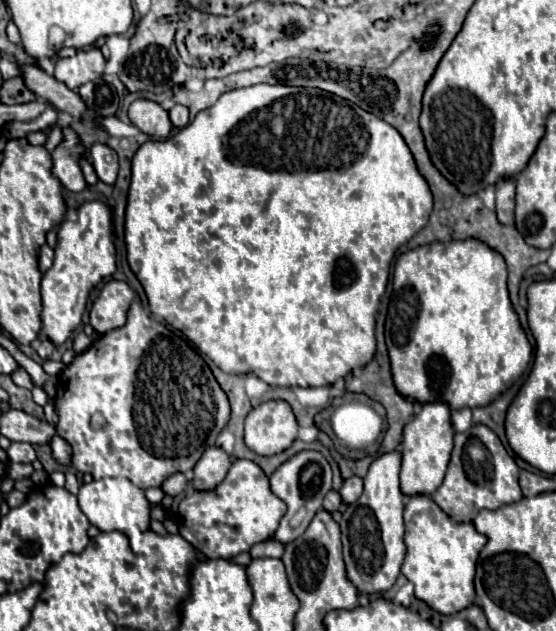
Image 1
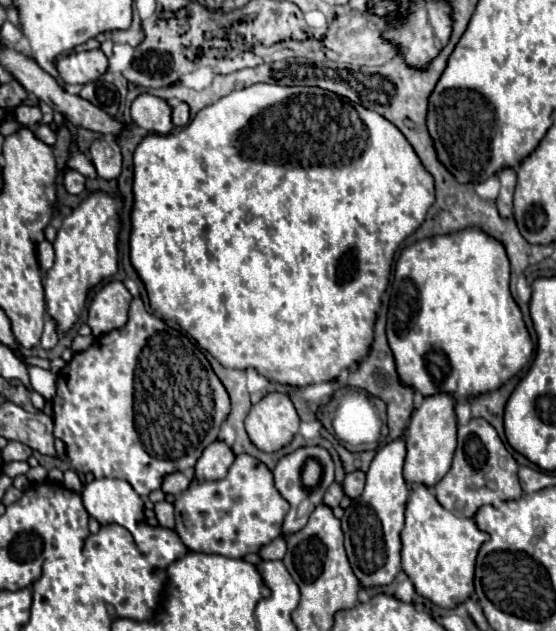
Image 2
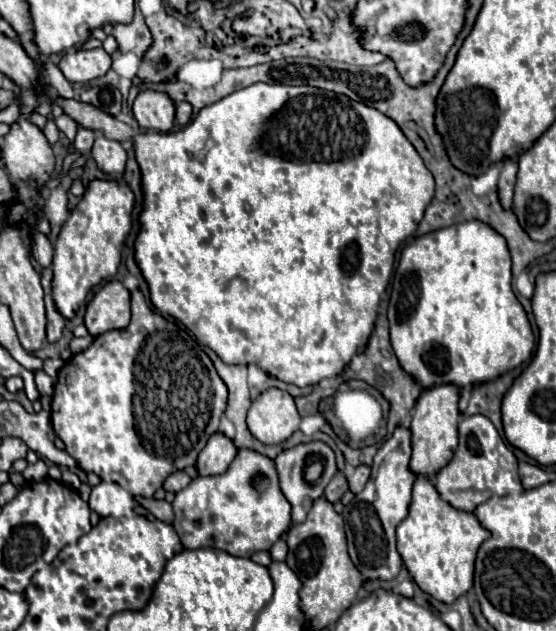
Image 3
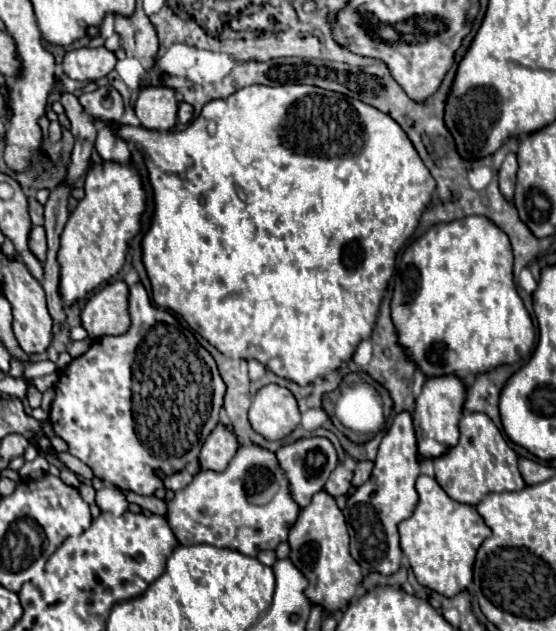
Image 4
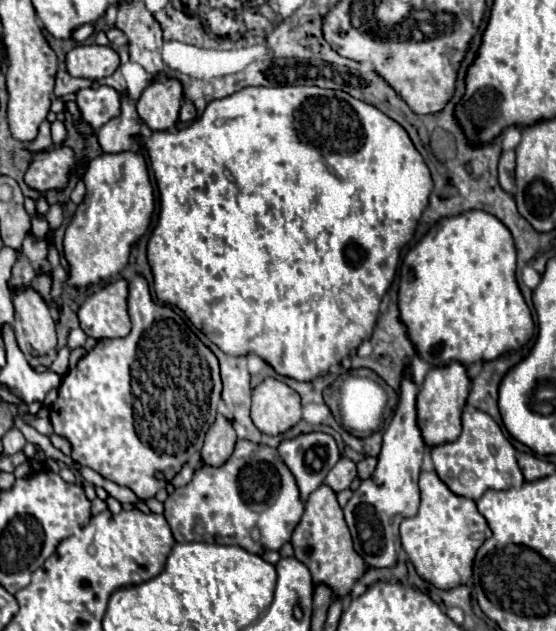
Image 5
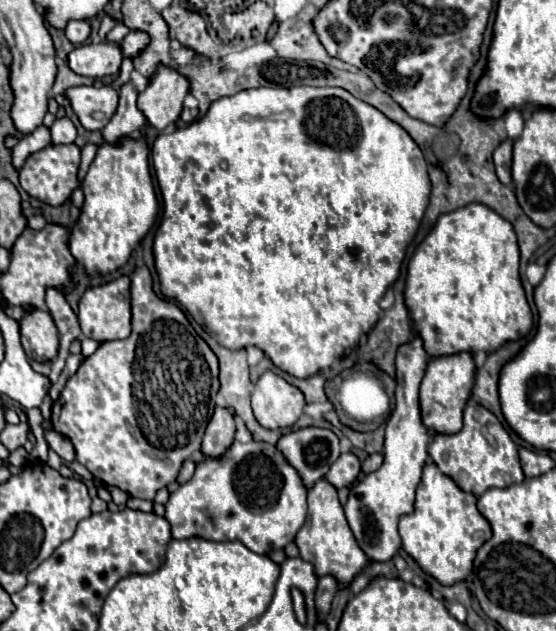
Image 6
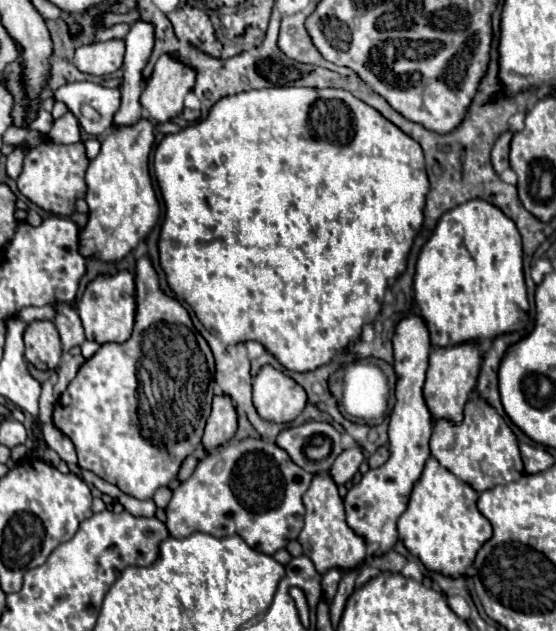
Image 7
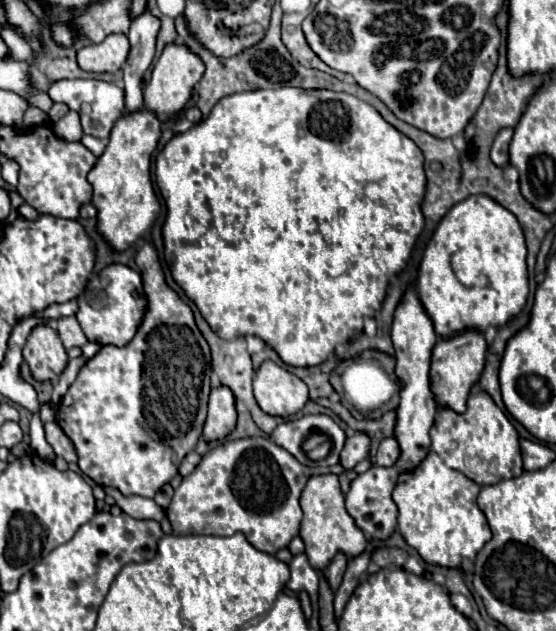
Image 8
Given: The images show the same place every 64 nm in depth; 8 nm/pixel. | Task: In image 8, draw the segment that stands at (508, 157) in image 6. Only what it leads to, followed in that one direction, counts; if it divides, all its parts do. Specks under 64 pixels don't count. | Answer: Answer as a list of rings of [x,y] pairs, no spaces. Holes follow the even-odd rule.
[[[502,128],[492,144],[492,162],[496,166],[508,164],[508,144],[512,140],[512,128]]]

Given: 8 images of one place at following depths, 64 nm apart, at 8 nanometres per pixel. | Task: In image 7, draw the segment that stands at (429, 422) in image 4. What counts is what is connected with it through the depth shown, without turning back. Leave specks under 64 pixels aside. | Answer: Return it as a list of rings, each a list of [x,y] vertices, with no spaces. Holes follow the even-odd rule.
[[[464,342],[448,348],[432,348],[430,366],[428,366],[426,384],[424,384],[424,398],[434,418],[450,418],[454,422],[462,420],[464,404],[472,388],[476,386],[480,364],[482,364],[482,356],[476,342]]]

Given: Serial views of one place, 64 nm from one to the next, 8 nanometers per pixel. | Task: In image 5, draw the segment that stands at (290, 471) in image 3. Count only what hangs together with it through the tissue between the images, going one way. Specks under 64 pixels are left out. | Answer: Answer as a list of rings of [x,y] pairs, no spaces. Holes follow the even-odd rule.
[[[308,432],[282,440],[278,452],[284,458],[286,466],[292,470],[302,500],[306,500],[308,494],[324,482],[328,470],[340,458],[336,440],[324,432]]]

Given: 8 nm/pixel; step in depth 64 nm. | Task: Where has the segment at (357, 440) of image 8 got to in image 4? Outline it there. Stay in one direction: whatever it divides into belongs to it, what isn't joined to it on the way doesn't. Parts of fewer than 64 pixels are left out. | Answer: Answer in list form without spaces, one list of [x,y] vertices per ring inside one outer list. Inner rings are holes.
[[[338,464],[332,472],[332,476],[328,478],[328,484],[326,484],[326,492],[330,496],[340,496],[340,494],[346,494],[352,486],[352,470],[344,468],[342,464]]]

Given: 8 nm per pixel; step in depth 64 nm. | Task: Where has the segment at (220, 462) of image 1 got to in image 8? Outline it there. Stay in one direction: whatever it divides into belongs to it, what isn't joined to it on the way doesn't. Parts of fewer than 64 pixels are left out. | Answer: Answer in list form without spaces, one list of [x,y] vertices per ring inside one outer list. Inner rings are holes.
[[[218,386],[210,390],[208,398],[208,416],[204,422],[204,440],[216,442],[226,438],[236,426],[236,408],[234,394],[230,388]]]

